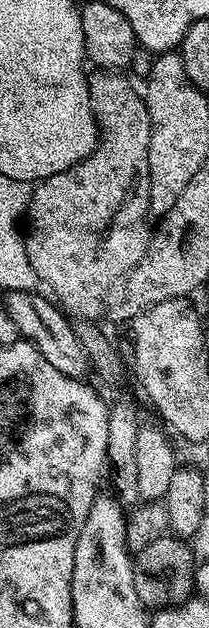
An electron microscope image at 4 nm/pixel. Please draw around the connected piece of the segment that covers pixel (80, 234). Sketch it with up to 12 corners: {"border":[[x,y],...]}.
{"border":[[88,74],[99,143],[34,184],[25,263],[96,318],[145,257],[147,100]]}

